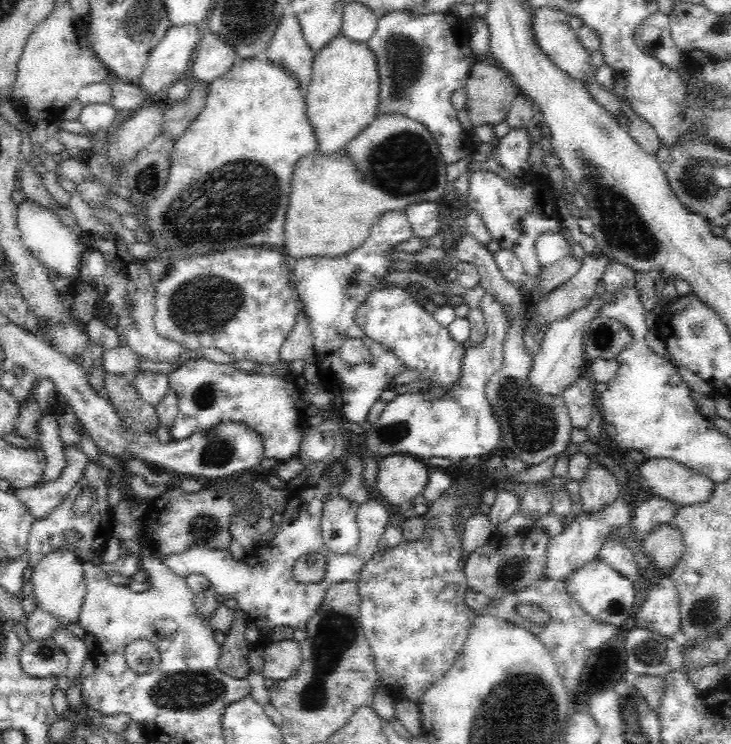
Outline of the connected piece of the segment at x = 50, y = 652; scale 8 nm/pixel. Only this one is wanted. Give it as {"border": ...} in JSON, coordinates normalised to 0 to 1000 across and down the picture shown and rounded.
{"border":[[[68,855],[55,863],[41,863],[30,871],[27,892],[44,911],[85,911],[93,901],[96,884],[88,879],[82,866]]]}

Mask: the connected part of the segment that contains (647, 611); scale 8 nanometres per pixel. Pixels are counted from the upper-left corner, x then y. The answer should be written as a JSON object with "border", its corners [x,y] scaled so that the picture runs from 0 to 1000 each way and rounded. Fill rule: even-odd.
{"border":[[[917,774],[895,782],[886,796],[878,820],[870,828],[873,844],[900,849],[919,858],[930,847],[930,801],[922,780]]]}

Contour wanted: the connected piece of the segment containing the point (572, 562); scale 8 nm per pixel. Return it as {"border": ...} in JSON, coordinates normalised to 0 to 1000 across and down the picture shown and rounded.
{"border":[[[840,669],[837,677],[829,677],[815,691],[793,688],[788,694],[788,702],[780,704],[780,710],[774,710],[766,720],[752,726],[750,739],[747,739],[744,777],[747,780],[769,780],[772,782],[774,774],[782,772],[782,766],[799,761],[804,753],[815,750],[821,745],[821,734],[834,720],[837,712],[843,712],[843,710],[862,710],[862,702],[865,702],[865,688],[862,688],[862,680],[856,677],[854,669]]]}

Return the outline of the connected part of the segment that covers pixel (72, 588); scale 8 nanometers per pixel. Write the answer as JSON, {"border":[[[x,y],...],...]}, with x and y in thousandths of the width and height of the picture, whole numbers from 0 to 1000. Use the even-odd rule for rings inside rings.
{"border":[[[77,739],[68,747],[63,747],[60,755],[55,755],[44,769],[47,782],[47,801],[52,806],[52,817],[74,828],[85,841],[93,841],[98,836],[107,836],[107,828],[112,823],[120,788],[118,788],[118,772],[115,772],[115,755],[90,739]]]}

